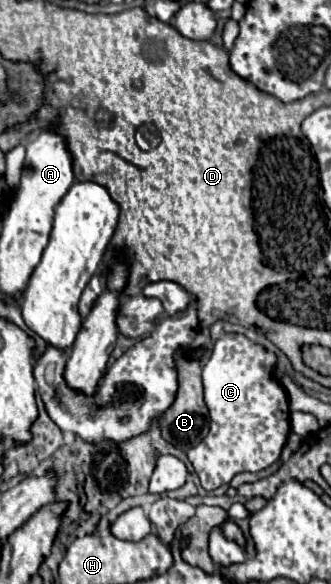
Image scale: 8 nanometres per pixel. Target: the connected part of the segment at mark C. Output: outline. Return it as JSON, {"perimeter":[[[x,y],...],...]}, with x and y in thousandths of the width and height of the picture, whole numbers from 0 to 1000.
{"perimeter":[[[683,570],[647,587],[640,611],[610,635],[634,738],[562,776],[622,841],[695,827],[713,810],[773,810],[840,789],[876,745],[876,707],[858,663],[810,635],[828,618],[828,604],[810,604],[737,574]]]}

